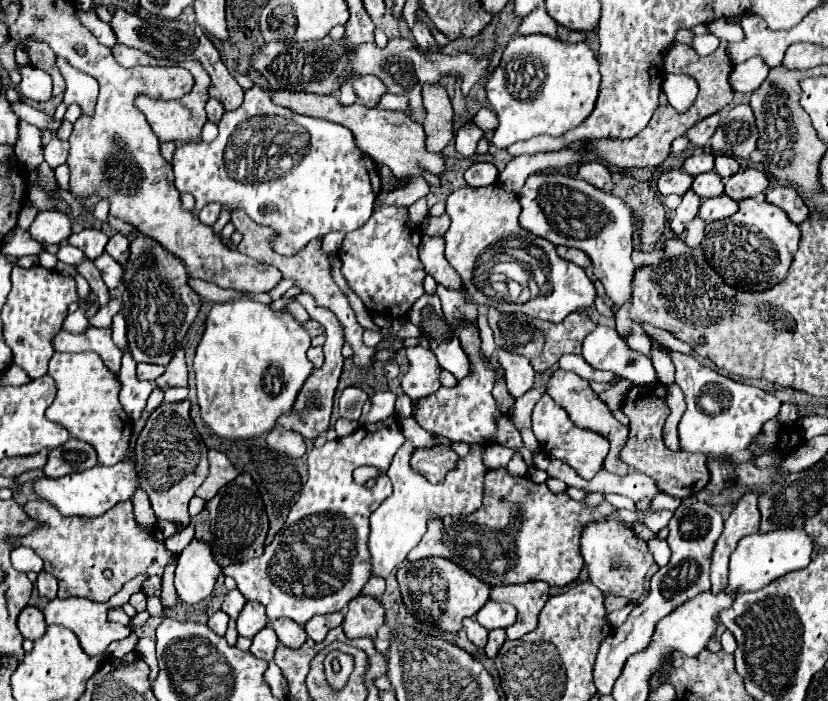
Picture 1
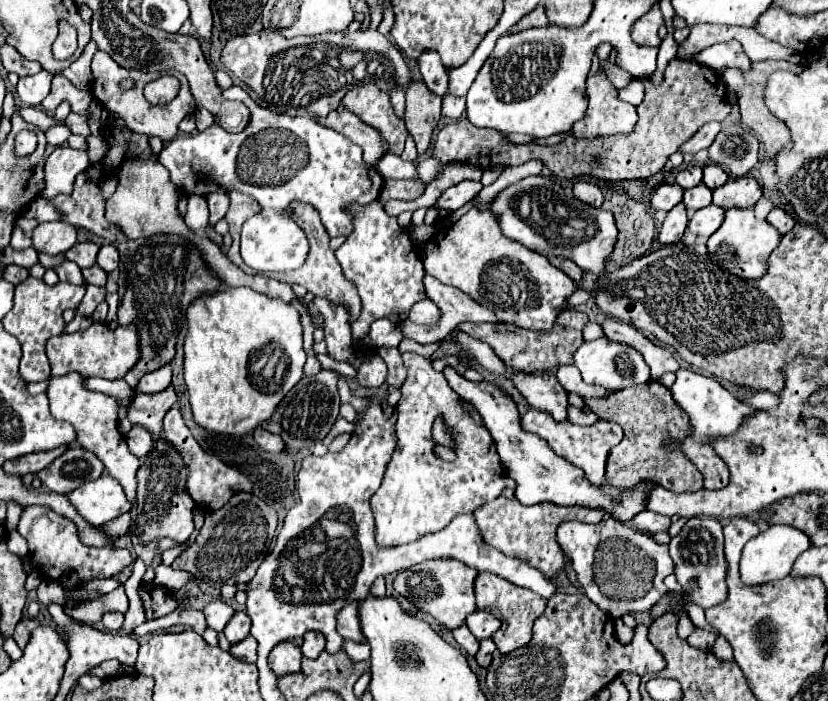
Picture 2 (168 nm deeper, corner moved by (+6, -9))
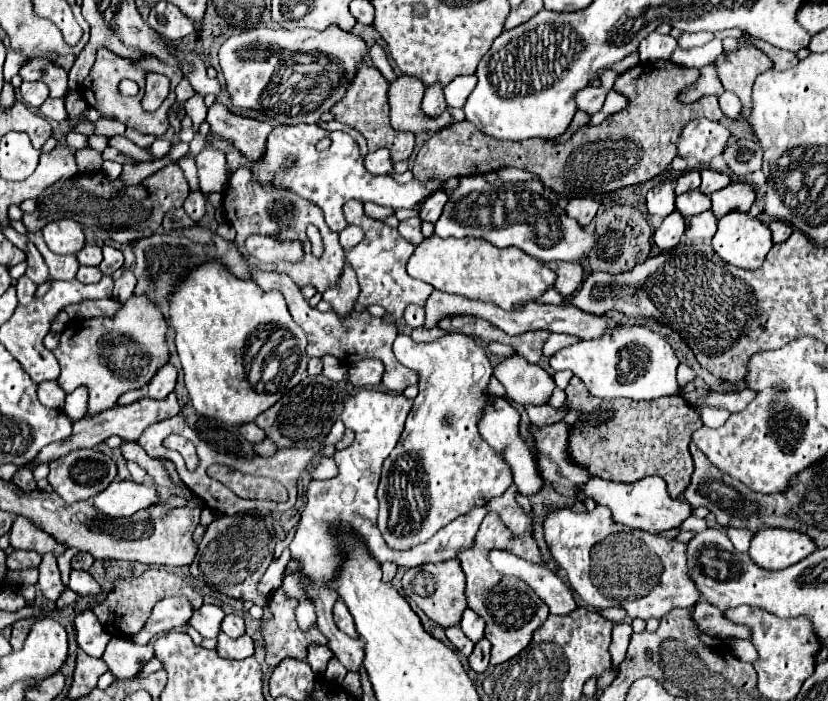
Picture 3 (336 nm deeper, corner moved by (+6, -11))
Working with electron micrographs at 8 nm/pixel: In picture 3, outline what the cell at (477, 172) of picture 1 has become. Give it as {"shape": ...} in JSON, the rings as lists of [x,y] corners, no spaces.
{"shape":[[[436,191],[436,193],[424,203],[424,207],[422,207],[422,211],[420,211],[420,219],[422,219],[422,221],[436,223],[438,217],[442,215],[446,203],[448,203],[448,193],[446,193],[446,191],[440,191],[440,193]]]}

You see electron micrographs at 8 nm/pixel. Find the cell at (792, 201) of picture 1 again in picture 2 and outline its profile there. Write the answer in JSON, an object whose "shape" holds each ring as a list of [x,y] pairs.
{"shape":[[[774,207],[772,211],[770,211],[770,215],[768,215],[768,219],[766,219],[770,225],[774,225],[776,229],[778,229],[778,233],[780,235],[784,235],[784,233],[788,233],[792,227],[794,227],[794,217],[792,215],[788,215],[784,209],[780,209],[780,207]]]}

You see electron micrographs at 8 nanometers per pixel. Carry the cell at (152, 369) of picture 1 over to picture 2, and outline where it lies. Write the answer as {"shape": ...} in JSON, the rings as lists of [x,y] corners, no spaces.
{"shape":[[[164,365],[164,367],[160,367],[152,373],[146,373],[140,379],[136,391],[140,391],[140,393],[160,393],[170,385],[170,379],[172,379],[172,369],[170,369],[170,365]]]}

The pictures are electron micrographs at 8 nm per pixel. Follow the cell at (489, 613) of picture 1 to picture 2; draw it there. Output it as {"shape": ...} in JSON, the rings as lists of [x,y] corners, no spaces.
{"shape":[[[474,611],[472,615],[468,615],[466,625],[476,639],[488,639],[500,629],[500,621],[486,611]]]}

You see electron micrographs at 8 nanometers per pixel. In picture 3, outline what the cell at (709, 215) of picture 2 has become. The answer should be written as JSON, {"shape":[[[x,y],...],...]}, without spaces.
{"shape":[[[708,209],[700,215],[694,215],[688,219],[686,223],[686,237],[688,239],[712,239],[716,233],[716,217],[714,213]]]}

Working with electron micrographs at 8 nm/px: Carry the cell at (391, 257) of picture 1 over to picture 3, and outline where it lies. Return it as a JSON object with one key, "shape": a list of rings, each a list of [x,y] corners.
{"shape":[[[350,199],[350,201],[344,203],[342,209],[344,209],[346,221],[352,223],[352,225],[362,227],[362,231],[364,231],[364,239],[346,253],[346,261],[356,271],[356,277],[358,277],[358,283],[360,283],[360,297],[358,297],[354,309],[358,313],[364,313],[366,307],[370,307],[370,305],[382,305],[390,315],[394,315],[396,319],[402,319],[404,309],[410,303],[424,305],[426,297],[432,293],[430,285],[426,285],[424,281],[412,279],[406,273],[406,263],[408,263],[408,259],[410,259],[410,255],[414,253],[416,247],[412,243],[408,243],[398,233],[398,229],[388,227],[384,221],[370,219],[364,213],[364,203],[362,201]]]}

